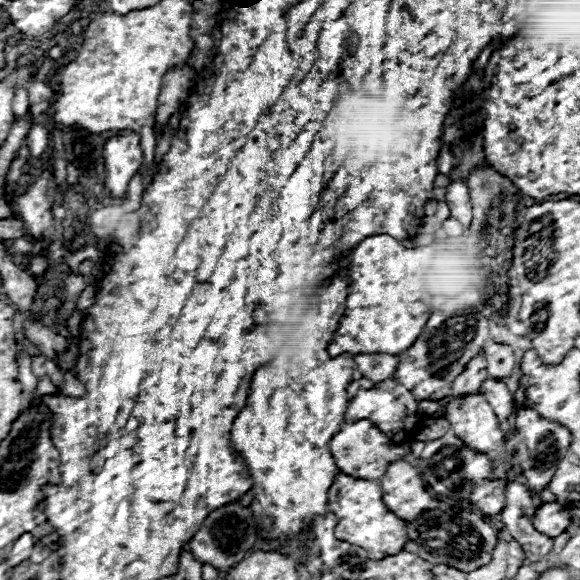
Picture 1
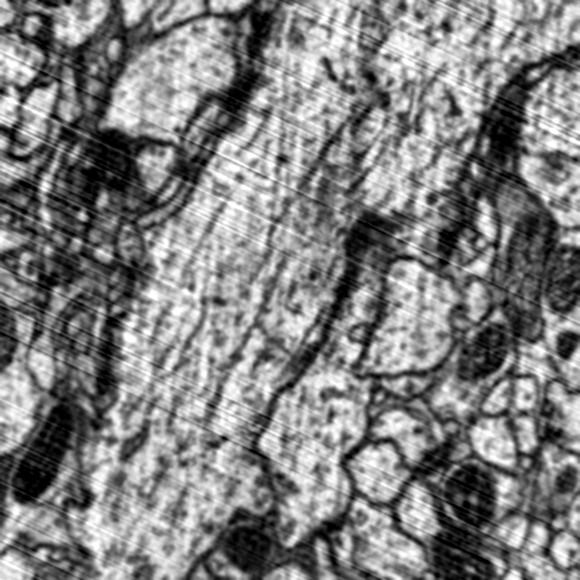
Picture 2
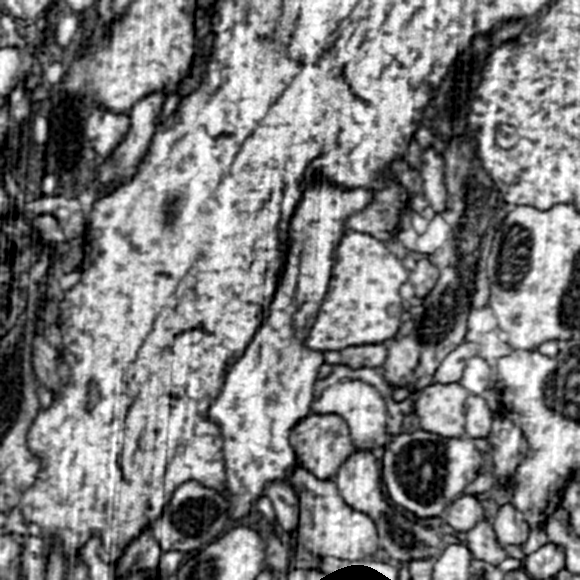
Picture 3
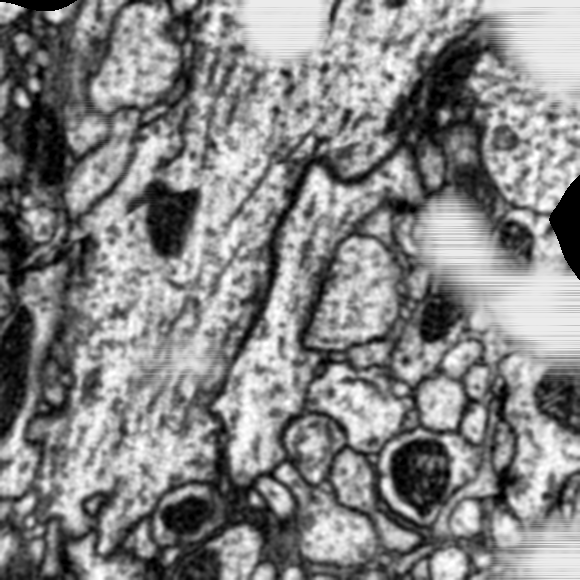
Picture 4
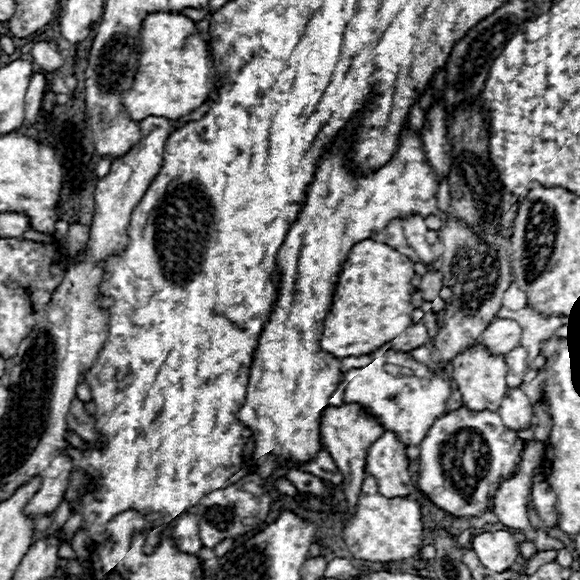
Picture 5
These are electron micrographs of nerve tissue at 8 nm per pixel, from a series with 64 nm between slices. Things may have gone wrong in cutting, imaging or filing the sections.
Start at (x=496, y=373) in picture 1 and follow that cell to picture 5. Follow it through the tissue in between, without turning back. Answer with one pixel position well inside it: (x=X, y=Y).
(x=516, y=359)

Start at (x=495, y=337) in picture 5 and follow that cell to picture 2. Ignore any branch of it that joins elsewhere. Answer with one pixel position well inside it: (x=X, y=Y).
(x=497, y=403)

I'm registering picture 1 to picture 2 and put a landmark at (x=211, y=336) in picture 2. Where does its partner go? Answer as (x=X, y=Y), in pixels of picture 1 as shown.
(x=185, y=318)

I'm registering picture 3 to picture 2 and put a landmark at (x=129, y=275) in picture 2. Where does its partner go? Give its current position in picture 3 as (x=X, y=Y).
(x=79, y=248)

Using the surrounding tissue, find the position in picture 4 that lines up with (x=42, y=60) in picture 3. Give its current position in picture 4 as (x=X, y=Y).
(x=21, y=68)

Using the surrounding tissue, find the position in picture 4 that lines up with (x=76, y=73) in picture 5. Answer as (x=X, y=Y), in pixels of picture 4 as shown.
(x=51, y=60)

